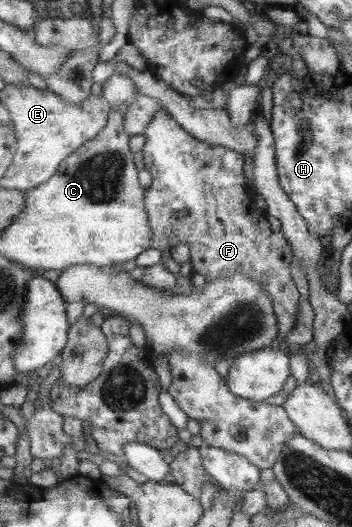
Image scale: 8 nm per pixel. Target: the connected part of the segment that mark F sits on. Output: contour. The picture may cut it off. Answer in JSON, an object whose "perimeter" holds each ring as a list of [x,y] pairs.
{"perimeter":[[[158,111],[154,122],[148,126],[145,136],[147,143],[143,152],[146,168],[153,175],[153,184],[147,190],[146,205],[154,228],[154,248],[171,251],[180,241],[188,242],[189,260],[194,263],[194,271],[206,277],[207,282],[214,282],[222,277],[232,277],[238,273],[245,273],[254,280],[262,282],[262,286],[274,300],[278,321],[281,322],[281,336],[273,344],[274,348],[278,348],[278,345],[286,341],[286,336],[298,324],[302,293],[292,277],[294,248],[289,238],[283,231],[274,233],[270,221],[264,221],[262,225],[262,219],[248,219],[250,215],[256,215],[256,210],[252,209],[255,203],[252,203],[248,193],[248,181],[244,173],[246,167],[244,154],[222,145],[211,145],[202,141],[191,134],[168,111]]]}

